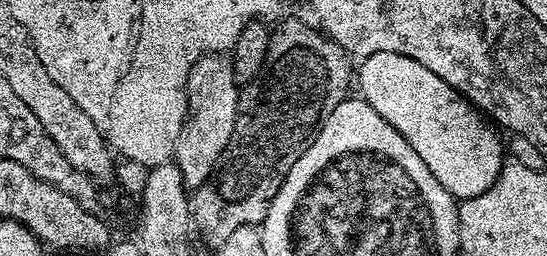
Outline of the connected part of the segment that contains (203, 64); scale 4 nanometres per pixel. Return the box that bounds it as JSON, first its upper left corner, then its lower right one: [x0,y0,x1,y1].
[172,54,240,190]

